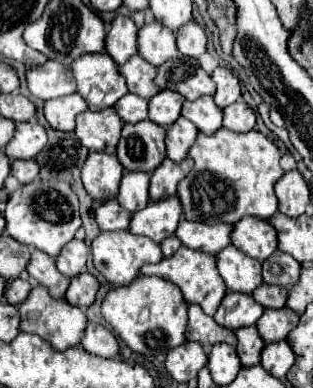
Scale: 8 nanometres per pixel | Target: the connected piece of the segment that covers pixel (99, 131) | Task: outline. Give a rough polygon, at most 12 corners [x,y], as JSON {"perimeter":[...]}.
{"perimeter":[[115,109],[77,115],[89,151],[115,153],[123,121]]}

